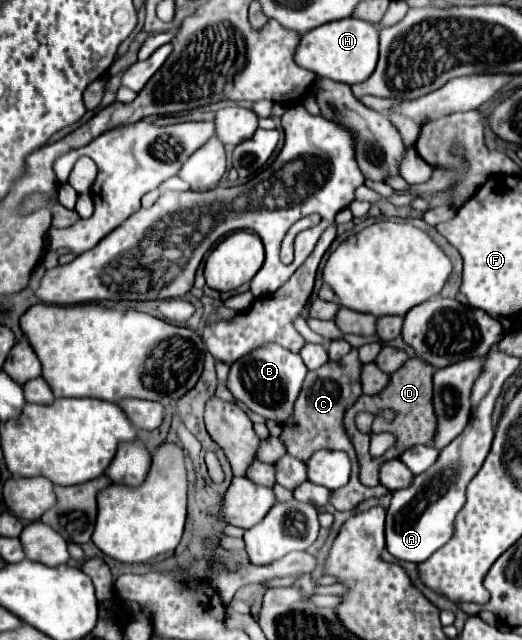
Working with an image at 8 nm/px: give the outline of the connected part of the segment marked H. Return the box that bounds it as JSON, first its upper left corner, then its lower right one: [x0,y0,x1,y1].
[295,18,379,86]

